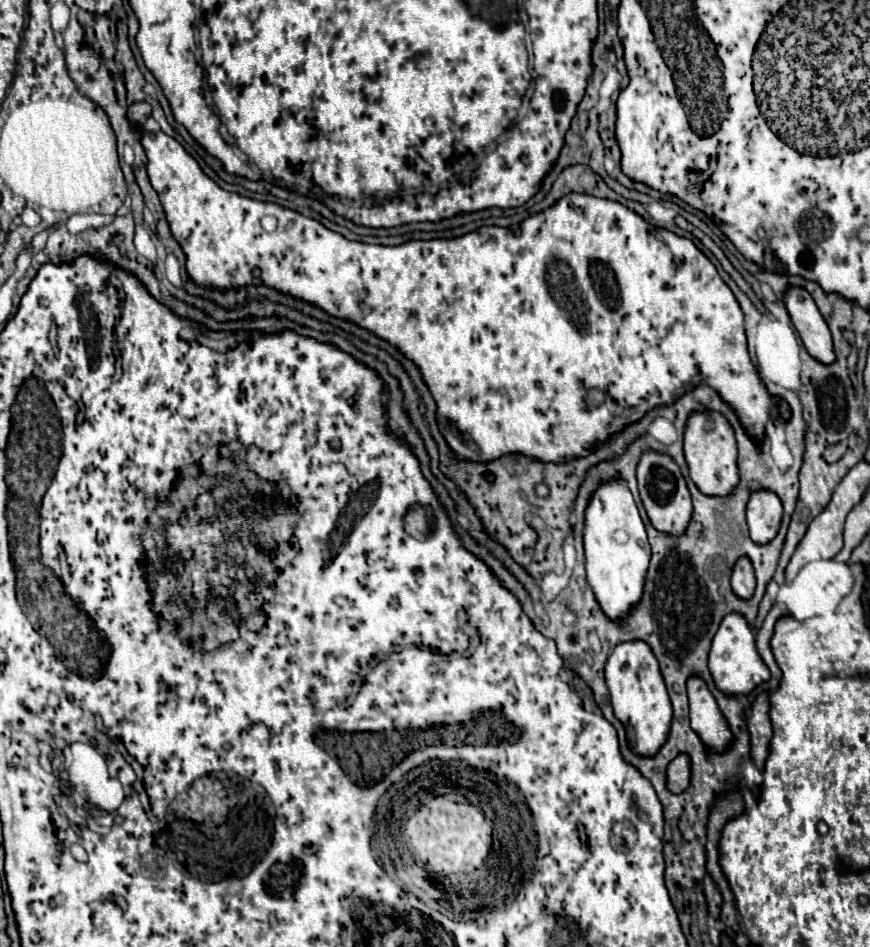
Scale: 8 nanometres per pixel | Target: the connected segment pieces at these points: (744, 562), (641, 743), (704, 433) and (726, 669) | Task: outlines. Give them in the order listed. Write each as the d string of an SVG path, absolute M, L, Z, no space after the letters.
M740 556L732 570L732 590L736 592L736 596L748 598L752 596L754 586L756 586L756 580L754 580L752 562L746 556Z
M644 640L620 642L610 652L604 670L606 670L606 684L610 688L610 702L616 718L626 728L630 748L636 754L652 756L652 752L656 752L656 748L664 744L672 720L672 704L652 648Z
M714 410L692 412L684 430L684 454L690 468L690 478L704 494L726 496L738 484L736 468L736 438L730 422Z
M730 612L722 618L720 628L718 628L718 632L712 640L712 648L710 648L710 672L712 672L716 686L724 694L730 694L730 696L748 694L748 692L752 692L754 686L758 686L760 682L766 682L770 678L770 670L762 662L762 658L756 650L754 632L742 614Z

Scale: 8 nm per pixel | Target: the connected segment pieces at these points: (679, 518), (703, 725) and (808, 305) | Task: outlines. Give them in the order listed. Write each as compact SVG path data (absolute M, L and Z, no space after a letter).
M654 450L642 454L638 462L638 490L640 490L642 504L648 512L648 518L656 530L668 534L684 532L692 516L692 500L690 500L686 480L672 456Z
M690 676L688 682L688 698L690 698L690 724L694 732L712 748L712 752L720 752L728 746L732 734L728 732L728 724L720 716L720 708L710 694L706 682L700 676Z
M788 286L784 292L784 304L808 354L824 364L830 364L836 358L832 350L830 330L824 324L824 318L820 316L806 288Z

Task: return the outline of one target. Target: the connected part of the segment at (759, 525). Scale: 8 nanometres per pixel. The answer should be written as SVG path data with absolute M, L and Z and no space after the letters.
M754 490L746 504L750 538L756 544L766 544L776 536L782 520L780 498L772 490Z

